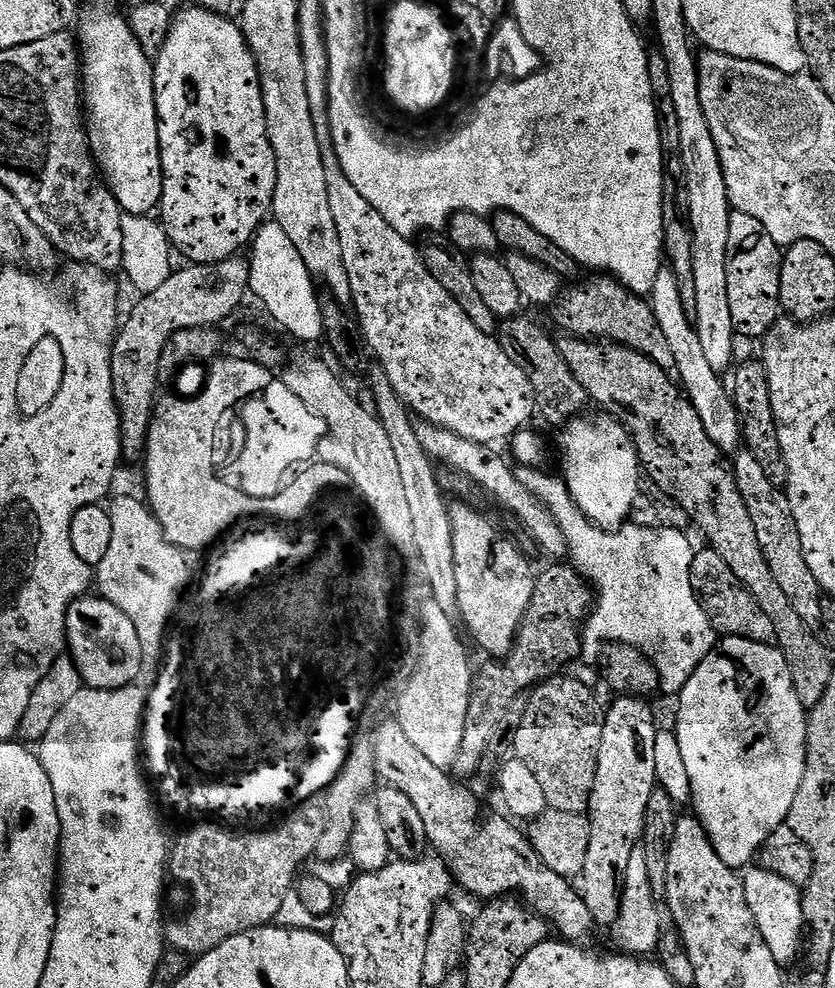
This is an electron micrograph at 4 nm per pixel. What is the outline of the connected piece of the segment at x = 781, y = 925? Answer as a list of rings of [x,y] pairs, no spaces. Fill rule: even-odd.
[[[763,866],[749,867],[743,873],[742,879],[750,914],[754,914],[754,922],[762,938],[766,938],[766,946],[770,946],[770,954],[774,954],[774,958],[781,966],[788,966],[799,952],[801,955],[802,941],[806,936],[801,889]]]

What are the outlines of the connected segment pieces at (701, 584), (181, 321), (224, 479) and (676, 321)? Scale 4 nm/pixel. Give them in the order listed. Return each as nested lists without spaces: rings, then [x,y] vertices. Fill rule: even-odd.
[[[709,548],[697,551],[690,570],[690,582],[717,635],[742,637],[760,645],[775,645],[777,634],[770,618],[762,612],[757,600],[742,586],[742,582],[735,577],[734,570],[727,566],[716,551]]]
[[[242,258],[220,260],[217,264],[189,263],[188,268],[177,267],[158,290],[148,295],[141,295],[137,304],[133,306],[132,313],[123,317],[112,341],[112,393],[116,403],[116,413],[120,416],[120,454],[125,461],[139,461],[148,447],[148,431],[152,425],[152,413],[158,403],[156,387],[162,384],[160,379],[160,355],[166,342],[178,330],[187,328],[210,328],[220,326],[220,323],[239,306],[244,295],[249,295],[248,269],[249,261]]]
[[[265,376],[254,391],[233,401],[210,426],[209,467],[214,478],[231,491],[259,500],[274,498],[289,488],[301,469],[317,459],[320,439],[326,436],[322,418],[306,410],[302,398],[294,398],[283,379]]]
[[[661,266],[658,278],[654,278],[654,290],[650,294],[650,303],[654,310],[654,318],[658,318],[658,326],[662,326],[662,334],[666,334],[666,342],[674,354],[674,362],[678,362],[678,384],[688,401],[698,410],[698,418],[702,418],[702,426],[706,426],[706,434],[714,446],[718,446],[725,454],[732,454],[741,447],[740,419],[736,403],[732,400],[731,391],[722,381],[721,373],[715,372],[702,351],[702,342],[698,342],[696,325],[693,317],[686,314],[686,306],[682,306],[682,294],[678,291],[678,278],[674,278],[674,270]]]

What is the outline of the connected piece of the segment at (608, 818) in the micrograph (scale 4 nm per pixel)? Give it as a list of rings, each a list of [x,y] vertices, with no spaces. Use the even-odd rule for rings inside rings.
[[[624,694],[612,705],[607,705],[602,726],[602,746],[598,746],[598,770],[594,774],[594,788],[588,803],[588,849],[586,850],[586,866],[582,879],[578,884],[586,902],[586,910],[590,910],[593,925],[611,929],[616,923],[622,906],[622,890],[626,882],[626,870],[630,863],[630,854],[641,847],[646,822],[646,805],[650,803],[650,794],[656,789],[654,774],[654,738],[658,731],[656,716],[647,699],[636,694]]]

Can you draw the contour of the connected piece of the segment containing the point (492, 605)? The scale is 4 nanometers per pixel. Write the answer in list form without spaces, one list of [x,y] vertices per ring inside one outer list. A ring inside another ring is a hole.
[[[456,502],[456,505],[453,503],[450,508],[450,522],[452,523],[453,528],[453,552],[454,552],[454,571],[455,571],[455,581],[458,582],[458,608],[459,608],[459,619],[461,621],[464,620],[464,624],[468,627],[468,632],[470,635],[476,639],[476,644],[481,648],[484,652],[489,652],[489,657],[492,658],[503,658],[508,655],[510,649],[512,649],[512,644],[516,640],[516,632],[520,628],[520,623],[522,622],[522,618],[524,617],[524,611],[526,610],[526,606],[530,606],[530,598],[534,594],[534,586],[536,585],[537,573],[535,571],[532,572],[532,568],[528,565],[528,560],[523,556],[522,553],[519,552],[518,549],[515,548],[514,545],[511,544],[510,541],[507,540],[506,537],[503,536],[502,533],[499,532],[498,529],[495,528],[494,525],[491,524],[490,521],[487,520],[486,517],[483,516],[482,513],[479,512],[476,508],[471,508],[468,504],[460,504],[464,502]]]

